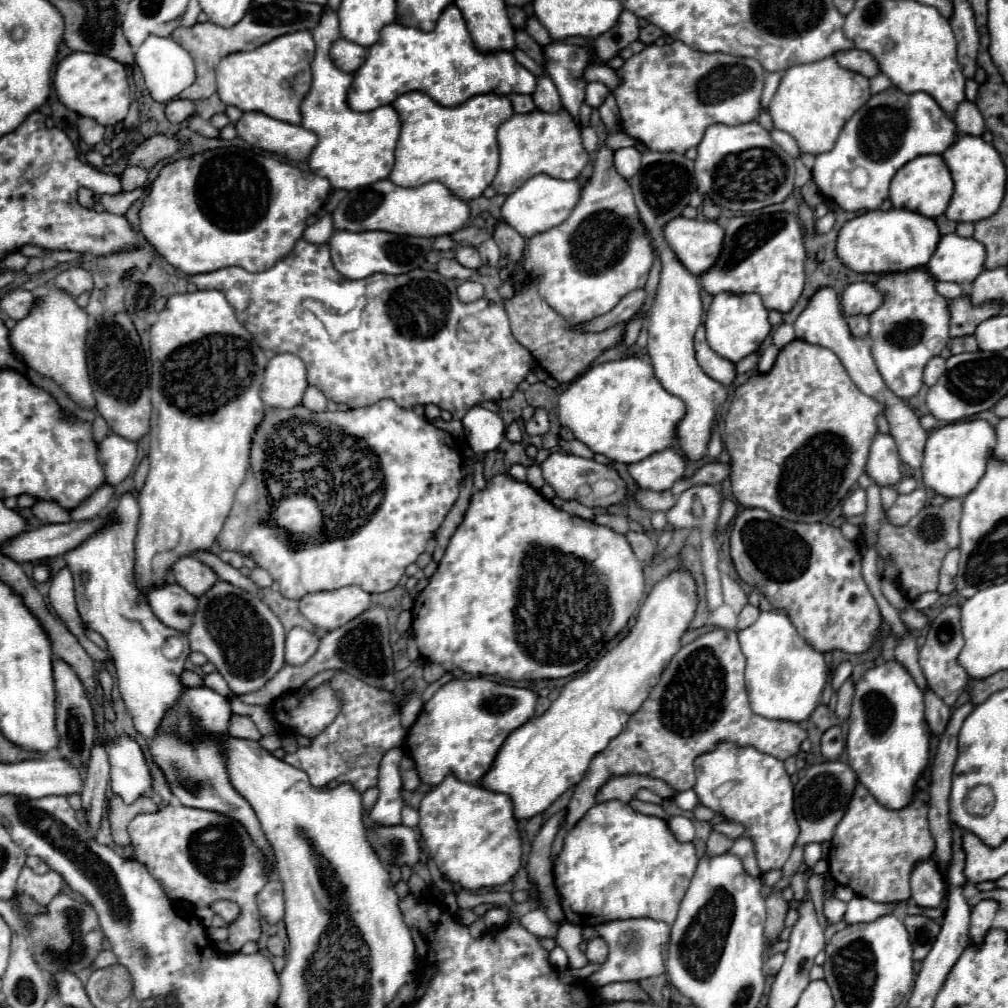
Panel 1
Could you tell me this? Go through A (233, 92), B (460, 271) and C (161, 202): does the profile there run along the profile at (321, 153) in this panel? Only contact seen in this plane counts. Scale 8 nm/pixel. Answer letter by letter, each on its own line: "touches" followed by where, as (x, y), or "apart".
A: touches (311, 76)
B: apart
C: touches (321, 176)

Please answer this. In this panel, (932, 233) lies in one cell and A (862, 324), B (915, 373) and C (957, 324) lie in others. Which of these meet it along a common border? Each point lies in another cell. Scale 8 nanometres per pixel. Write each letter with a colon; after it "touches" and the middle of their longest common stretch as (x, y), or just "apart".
A: apart
B: touches (904, 270)
C: apart

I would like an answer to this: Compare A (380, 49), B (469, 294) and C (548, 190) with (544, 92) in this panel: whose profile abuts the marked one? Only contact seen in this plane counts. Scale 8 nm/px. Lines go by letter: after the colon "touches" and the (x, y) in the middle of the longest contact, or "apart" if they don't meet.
A: touches (535, 85)
B: apart
C: apart

